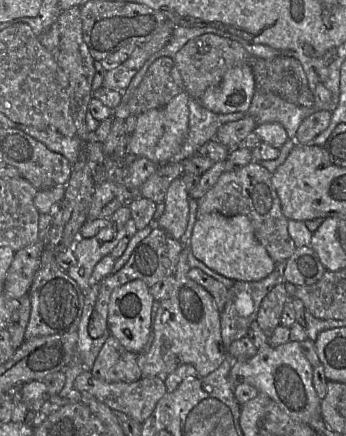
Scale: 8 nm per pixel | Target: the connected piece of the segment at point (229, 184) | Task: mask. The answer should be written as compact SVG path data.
M251 162L240 170L224 172L207 193L197 200L196 218L219 212L227 217L245 215L250 220L257 241L277 263L287 261L297 248L288 233L288 219L281 211L279 197L271 182L272 174L258 162Z

